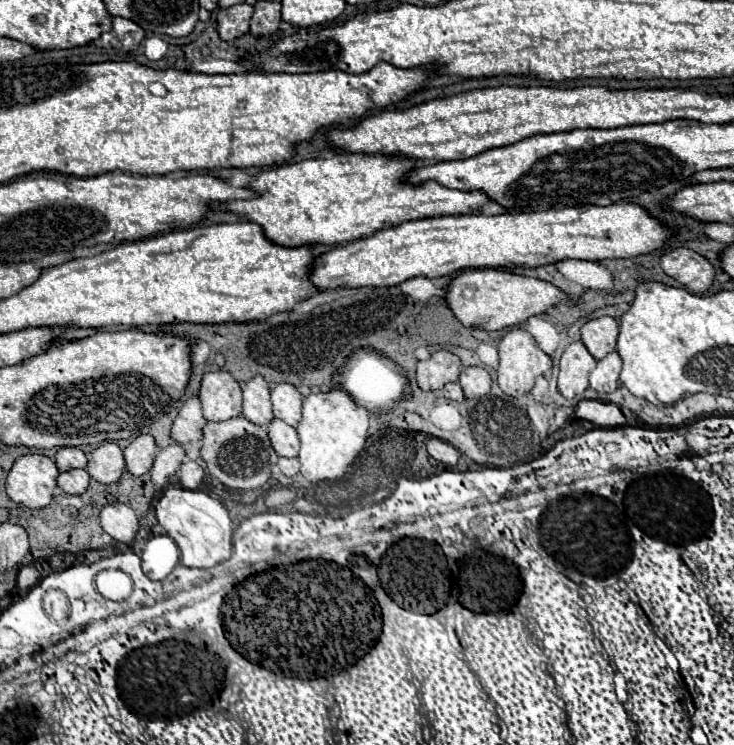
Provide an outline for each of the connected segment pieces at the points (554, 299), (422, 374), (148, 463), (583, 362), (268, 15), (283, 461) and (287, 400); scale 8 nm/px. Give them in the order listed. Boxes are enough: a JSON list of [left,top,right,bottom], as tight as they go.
[[445,269,567,331],[417,349,461,391],[125,435,157,475],[559,341,597,399],[251,1,281,35],[277,457,299,477],[271,383,303,425]]

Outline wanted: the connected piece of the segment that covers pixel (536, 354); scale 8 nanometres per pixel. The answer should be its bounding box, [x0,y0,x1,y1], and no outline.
[499,329,551,397]

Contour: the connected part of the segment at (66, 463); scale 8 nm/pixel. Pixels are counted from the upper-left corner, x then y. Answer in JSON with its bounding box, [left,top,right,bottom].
[55,447,87,471]

